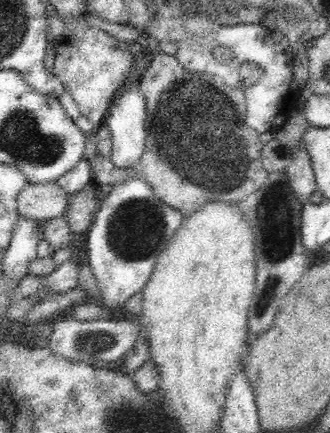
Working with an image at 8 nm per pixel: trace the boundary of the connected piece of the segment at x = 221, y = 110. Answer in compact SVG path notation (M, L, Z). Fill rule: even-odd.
M159 52L149 60L149 65L145 69L145 73L140 76L137 86L141 90L141 94L145 96L146 103L146 146L143 155L140 157L140 162L134 167L139 178L145 180L151 186L155 197L158 197L164 204L167 204L171 209L179 210L184 218L193 215L198 209L204 205L217 202L229 201L229 203L237 203L243 201L247 195L251 195L257 191L259 187L265 183L268 176L268 171L260 162L262 152L262 143L259 141L259 134L251 129L246 124L246 97L244 96L243 87L231 87L225 83L222 77L211 75L210 73L189 73L178 62L175 55Z

